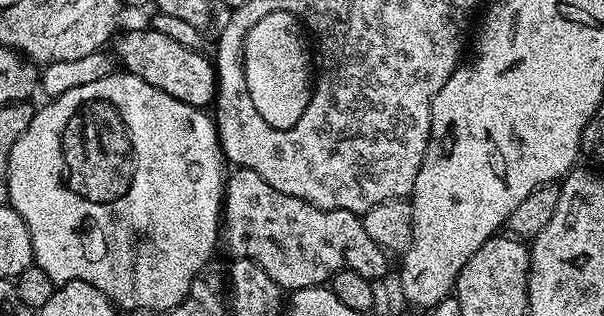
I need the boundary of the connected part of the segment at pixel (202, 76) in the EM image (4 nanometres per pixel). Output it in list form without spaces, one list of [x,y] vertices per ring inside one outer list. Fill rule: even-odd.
[[[151,29],[128,31],[122,35],[115,40],[115,54],[124,58],[123,70],[127,74],[142,77],[142,81],[154,85],[154,89],[162,89],[162,93],[170,93],[170,97],[191,107],[204,109],[207,103],[209,106],[215,100],[216,68],[213,60],[204,56],[203,50],[186,49],[186,45],[174,37],[166,37],[166,33]]]

